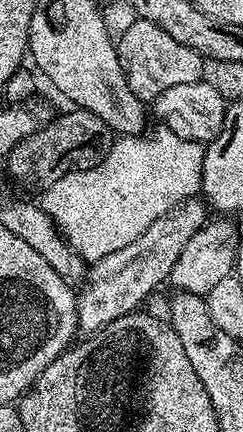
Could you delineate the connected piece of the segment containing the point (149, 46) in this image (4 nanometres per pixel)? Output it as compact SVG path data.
M136 18L134 22L117 35L117 48L125 80L139 99L150 101L172 85L189 85L204 78L204 56L181 45L181 41L173 41L173 37L169 37L165 29L153 25L153 21Z

